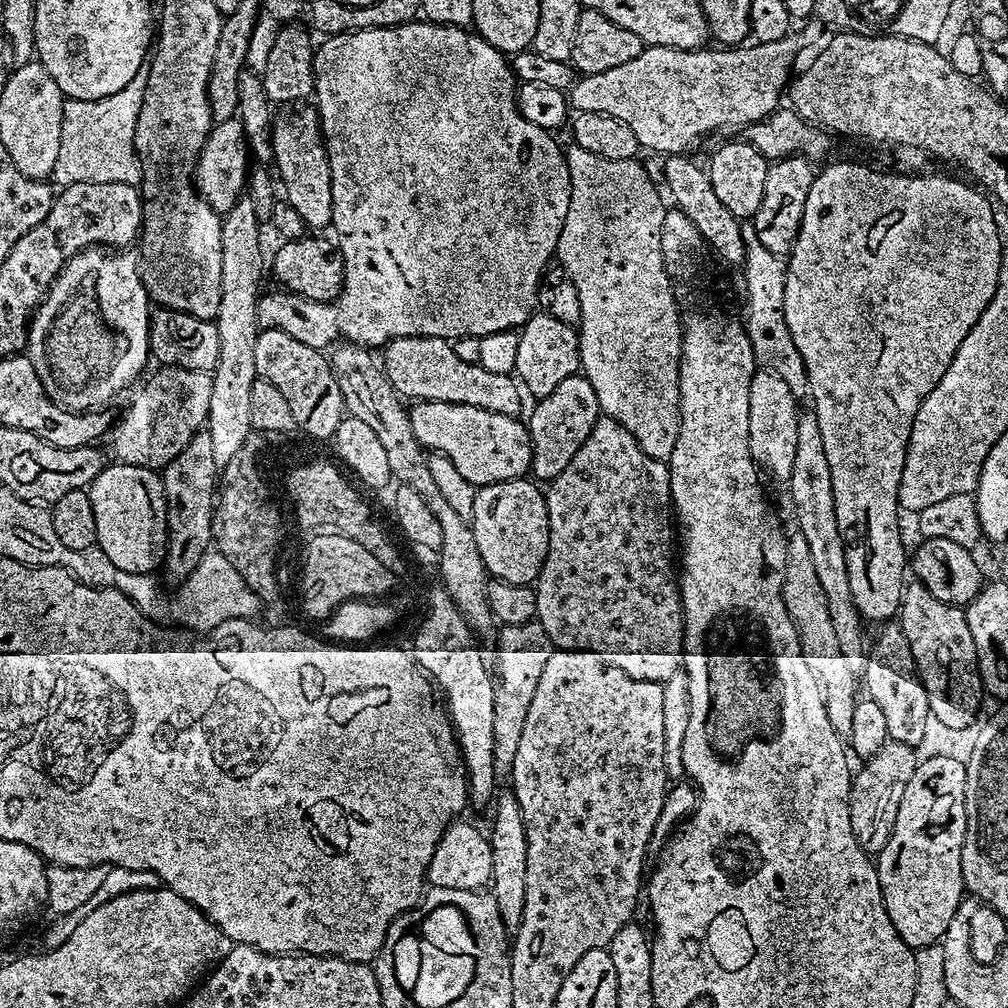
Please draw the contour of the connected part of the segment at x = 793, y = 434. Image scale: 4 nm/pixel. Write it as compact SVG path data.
M757 371L750 382L748 445L752 460L761 473L786 482L794 468L794 450L798 450L798 401L788 386L773 374Z

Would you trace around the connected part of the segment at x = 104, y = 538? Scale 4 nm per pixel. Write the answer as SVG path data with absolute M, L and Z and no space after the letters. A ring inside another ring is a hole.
M123 467L103 468L101 472L91 474L80 483L78 503L82 514L86 514L86 522L90 522L90 530L94 530L94 538L98 538L100 547L99 559L110 565L113 573L120 572L127 578L135 578L139 572L145 572L156 555L160 545L160 498L158 484L144 472L124 472Z

